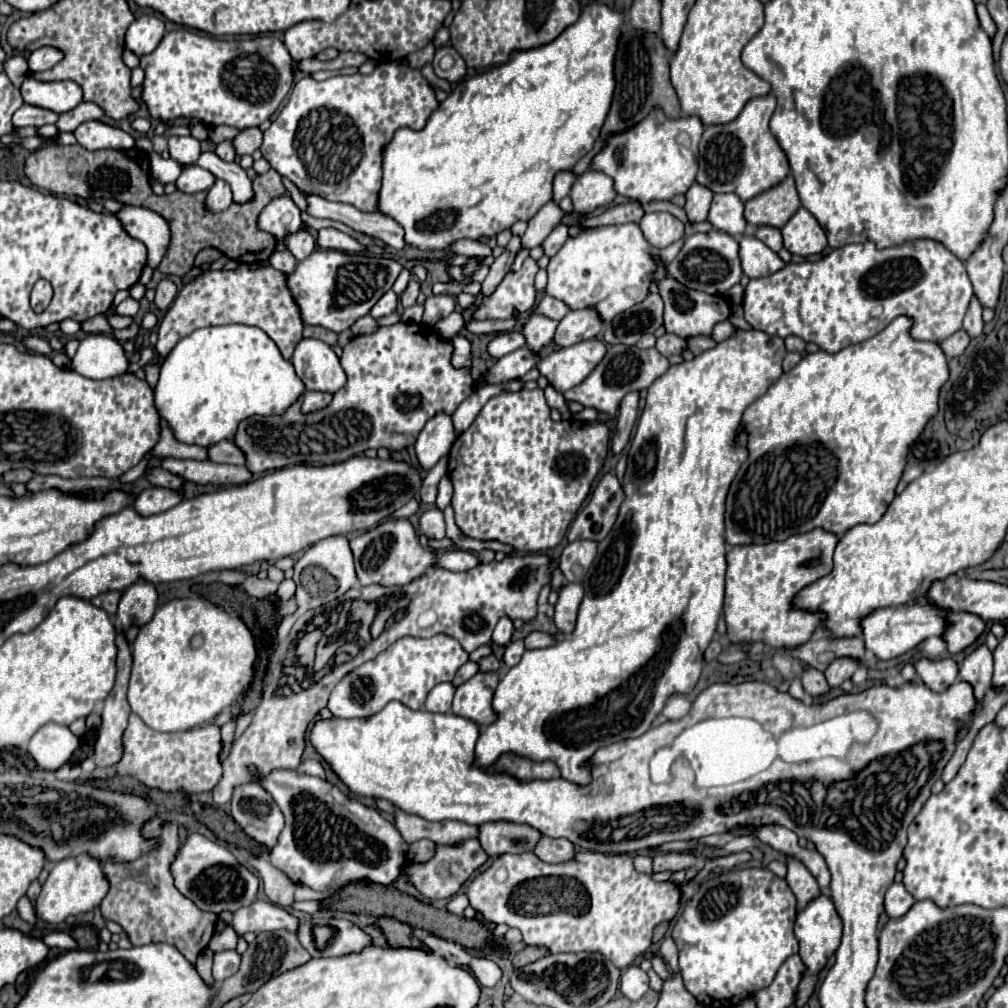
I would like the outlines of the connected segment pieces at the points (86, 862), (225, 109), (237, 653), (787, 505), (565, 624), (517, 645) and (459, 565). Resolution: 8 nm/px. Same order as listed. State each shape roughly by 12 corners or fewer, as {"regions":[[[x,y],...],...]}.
{"regions":[[[87,854],[55,864],[35,916],[59,924],[101,904],[109,890]],[[167,32],[141,58],[155,120],[239,130],[295,76],[275,36]],[[199,598],[133,642],[129,706],[157,732],[207,724],[249,688],[255,642]],[[895,318],[743,414],[725,542],[877,522],[943,350]],[[565,584],[555,604],[555,626],[571,634],[583,598],[579,584]],[[523,640],[505,646],[503,664],[515,666],[523,656]],[[461,548],[439,552],[435,566],[465,572],[479,564]]]}

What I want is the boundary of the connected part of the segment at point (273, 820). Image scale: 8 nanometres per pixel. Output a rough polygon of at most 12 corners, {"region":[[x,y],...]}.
{"region":[[259,784],[235,788],[231,814],[265,848],[285,826]]}

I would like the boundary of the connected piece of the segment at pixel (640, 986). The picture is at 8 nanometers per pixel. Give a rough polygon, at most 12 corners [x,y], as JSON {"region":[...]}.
{"region":[[639,966],[621,974],[621,994],[639,1000],[649,990],[649,978]]}

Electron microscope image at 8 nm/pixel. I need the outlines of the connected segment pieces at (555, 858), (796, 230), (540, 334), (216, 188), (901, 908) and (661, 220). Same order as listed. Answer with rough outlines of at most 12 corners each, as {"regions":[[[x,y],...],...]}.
{"regions":[[[543,836],[533,854],[543,862],[561,864],[575,856],[567,838]],[[805,208],[783,226],[785,248],[811,256],[827,248],[825,230]],[[531,316],[523,326],[533,354],[553,342],[555,320]],[[217,180],[205,198],[209,212],[223,212],[233,202],[227,182]],[[903,884],[885,892],[885,914],[901,918],[915,904]],[[669,212],[645,214],[639,222],[655,248],[677,242],[683,222]]]}

